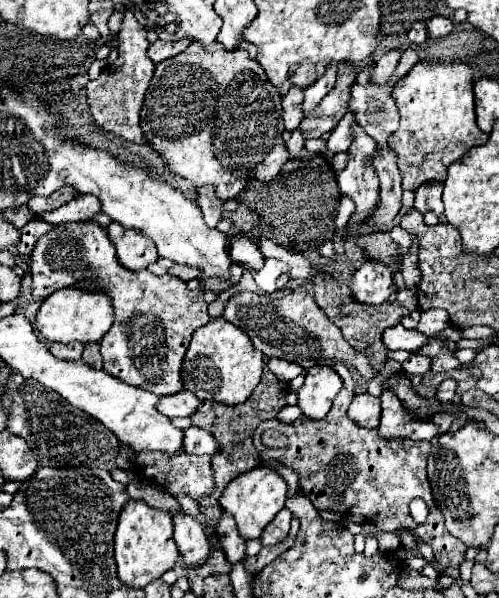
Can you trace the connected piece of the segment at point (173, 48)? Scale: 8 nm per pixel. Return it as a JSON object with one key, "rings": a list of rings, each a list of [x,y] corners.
{"rings":[[[159,39],[159,41],[155,41],[155,43],[149,47],[147,57],[149,57],[153,63],[161,63],[161,61],[165,61],[165,59],[171,59],[171,57],[183,53],[187,45],[189,45],[187,39],[181,39],[179,43],[165,43],[165,41]]]}

